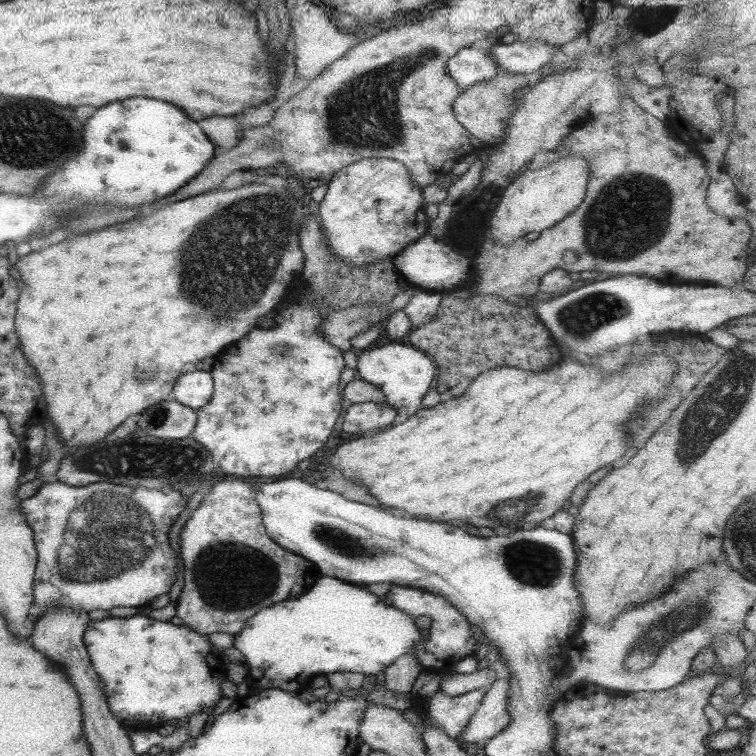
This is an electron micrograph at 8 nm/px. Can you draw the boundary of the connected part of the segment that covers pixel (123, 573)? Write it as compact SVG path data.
M55 479L44 482L35 494L20 500L19 507L25 523L31 528L36 551L32 603L41 608L39 617L51 607L89 613L95 609L109 610L113 606L147 606L153 598L169 593L178 571L178 558L169 545L167 532L185 506L187 499L183 499L179 490L171 488L149 490L107 482L74 487Z

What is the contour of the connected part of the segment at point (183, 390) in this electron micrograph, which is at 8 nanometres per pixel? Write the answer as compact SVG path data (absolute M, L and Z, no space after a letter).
M188 368L175 380L172 399L183 406L198 409L211 398L211 376L209 372L199 372Z

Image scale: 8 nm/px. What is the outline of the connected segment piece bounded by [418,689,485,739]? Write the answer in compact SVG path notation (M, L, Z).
M473 690L460 696L449 697L440 691L433 693L418 710L427 713L424 720L439 725L449 738L456 739L459 732L467 726L467 720L473 716L475 708L480 706L485 692Z

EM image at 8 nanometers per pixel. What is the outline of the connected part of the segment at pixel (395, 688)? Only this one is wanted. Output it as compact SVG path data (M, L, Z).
M399 656L383 670L383 687L393 693L409 694L413 681L420 673L415 656Z

